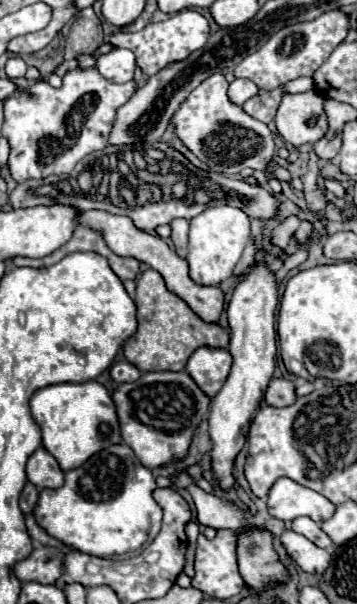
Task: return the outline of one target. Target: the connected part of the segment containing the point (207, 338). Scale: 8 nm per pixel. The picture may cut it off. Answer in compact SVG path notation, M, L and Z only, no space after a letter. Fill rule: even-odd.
M146 270L136 284L138 330L124 344L124 356L140 372L180 372L200 346L228 348L228 334L218 324L202 322L184 300L172 294L156 270Z

